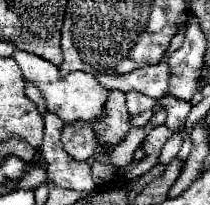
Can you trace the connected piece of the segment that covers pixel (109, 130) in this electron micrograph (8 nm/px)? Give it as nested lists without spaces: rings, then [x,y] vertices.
[[[111,90],[109,100],[105,104],[105,118],[93,124],[99,148],[113,150],[119,142],[123,142],[129,130],[131,124],[129,124],[129,112],[125,108],[125,94],[119,90]]]

